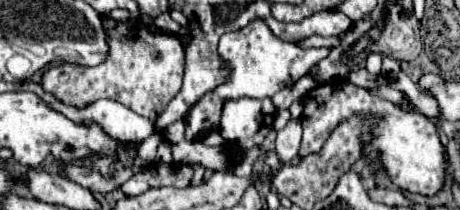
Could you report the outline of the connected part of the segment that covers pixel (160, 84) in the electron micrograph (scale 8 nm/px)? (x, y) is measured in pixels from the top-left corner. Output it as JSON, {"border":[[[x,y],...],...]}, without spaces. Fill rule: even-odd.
{"border":[[[110,17],[104,19],[104,33],[108,35],[108,59],[96,67],[82,67],[74,63],[62,63],[50,67],[42,75],[42,89],[52,93],[58,101],[72,107],[86,107],[96,99],[114,99],[138,115],[156,121],[160,111],[174,99],[182,87],[184,75],[184,45],[178,35],[164,31],[152,31],[140,19],[128,19],[116,23]]]}

